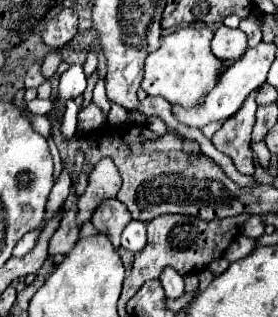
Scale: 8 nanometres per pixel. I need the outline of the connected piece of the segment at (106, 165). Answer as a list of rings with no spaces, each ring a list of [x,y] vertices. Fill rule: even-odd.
[[[103,158],[93,174],[89,176],[89,186],[85,188],[83,196],[79,198],[79,214],[77,214],[77,222],[79,226],[91,218],[93,210],[97,208],[97,204],[103,200],[103,198],[111,198],[117,194],[121,186],[121,176],[117,172],[117,166],[111,158]]]

